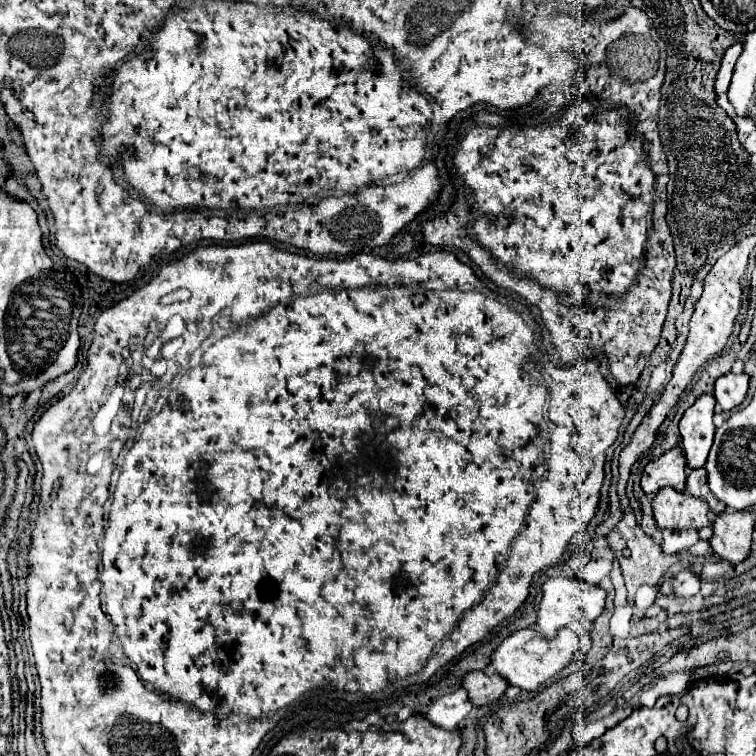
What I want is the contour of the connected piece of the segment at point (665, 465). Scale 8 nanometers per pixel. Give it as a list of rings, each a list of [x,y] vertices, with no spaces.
[[[674,447],[662,457],[650,461],[640,479],[644,493],[656,493],[662,487],[674,487],[676,491],[686,489],[686,457],[682,447]]]

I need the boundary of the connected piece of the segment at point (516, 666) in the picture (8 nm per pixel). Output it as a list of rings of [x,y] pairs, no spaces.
[[[520,629],[498,645],[498,649],[492,653],[490,665],[496,669],[498,675],[502,675],[508,681],[508,685],[514,685],[522,691],[536,691],[550,677],[560,673],[574,659],[576,651],[578,635],[570,629],[560,629],[554,639],[546,639],[532,629]]]

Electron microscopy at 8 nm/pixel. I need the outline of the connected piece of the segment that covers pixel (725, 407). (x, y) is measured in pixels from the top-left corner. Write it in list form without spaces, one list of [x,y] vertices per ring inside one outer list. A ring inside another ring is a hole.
[[[726,373],[714,385],[714,395],[716,395],[722,411],[732,411],[734,407],[738,407],[744,401],[746,391],[748,391],[748,375],[746,373],[740,373],[740,375]]]

